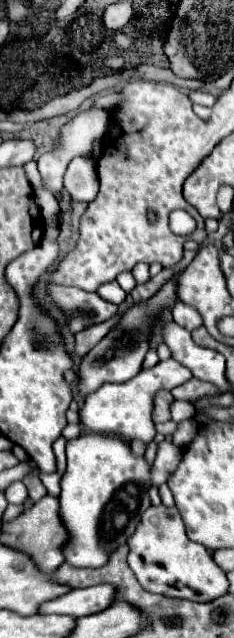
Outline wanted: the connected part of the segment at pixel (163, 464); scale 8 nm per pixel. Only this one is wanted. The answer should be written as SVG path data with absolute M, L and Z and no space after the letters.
M172 442L158 444L158 452L151 470L151 485L160 486L169 480L178 464L181 462L183 449L175 446Z

